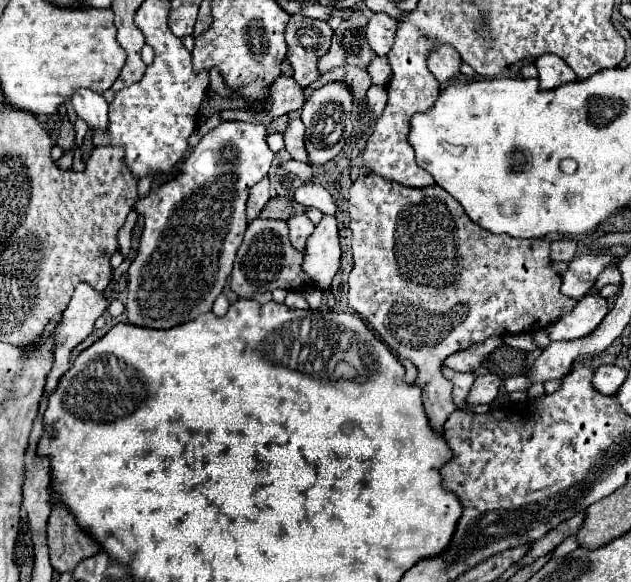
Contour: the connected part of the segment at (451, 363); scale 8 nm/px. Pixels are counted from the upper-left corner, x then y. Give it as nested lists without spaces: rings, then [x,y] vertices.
[[[489,337],[483,343],[477,343],[469,349],[463,349],[463,351],[449,355],[445,359],[445,367],[453,369],[453,371],[475,371],[481,365],[481,361],[501,343],[503,343],[503,337]]]

